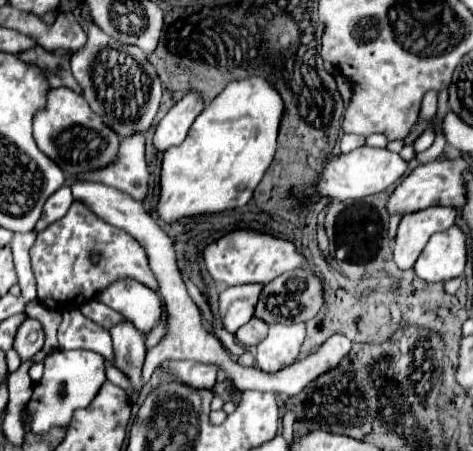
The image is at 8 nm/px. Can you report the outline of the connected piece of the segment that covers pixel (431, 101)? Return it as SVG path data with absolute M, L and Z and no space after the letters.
M431 90L431 92L427 92L425 94L425 98L423 98L423 104L421 104L421 116L419 118L423 118L423 116L431 116L431 114L435 114L435 110L437 110L437 94Z

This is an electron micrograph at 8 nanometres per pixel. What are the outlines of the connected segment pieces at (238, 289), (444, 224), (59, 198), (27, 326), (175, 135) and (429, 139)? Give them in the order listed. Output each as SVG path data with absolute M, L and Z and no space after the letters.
M241 284L225 288L219 296L219 322L235 334L253 318L263 284Z
M433 206L433 208L421 210L419 214L403 216L395 238L395 250L393 250L395 264L401 270L413 268L427 240L435 232L443 232L451 228L455 222L455 216L457 216L455 208L445 208L445 206Z
M69 186L59 188L59 190L45 202L45 206L43 206L43 216L41 216L43 222L41 222L41 220L37 222L35 232L45 230L45 228L51 224L51 220L59 220L59 218L63 218L63 216L67 214L71 202L73 202L73 198L71 198L71 190L69 190Z
M27 318L23 322L23 326L19 328L19 332L17 332L15 350L19 352L21 360L25 362L25 360L33 358L43 348L43 342L45 342L45 330L43 330L41 322Z
M185 94L185 98L179 100L157 124L153 146L159 152L165 152L167 148L181 144L201 110L203 102L199 102L199 94Z
M427 130L425 131L421 137L419 137L414 142L414 150L416 153L425 151L428 149L435 140L435 132L433 130Z

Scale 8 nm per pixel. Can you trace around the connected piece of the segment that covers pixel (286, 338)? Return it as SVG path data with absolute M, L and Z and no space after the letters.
M271 324L267 338L257 344L255 368L277 372L293 364L305 338L305 324Z

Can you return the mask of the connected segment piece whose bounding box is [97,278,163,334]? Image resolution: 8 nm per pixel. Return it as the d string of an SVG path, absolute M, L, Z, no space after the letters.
M133 278L115 280L97 294L97 300L115 308L125 318L133 318L137 330L143 334L155 328L163 314L163 302L157 292Z

